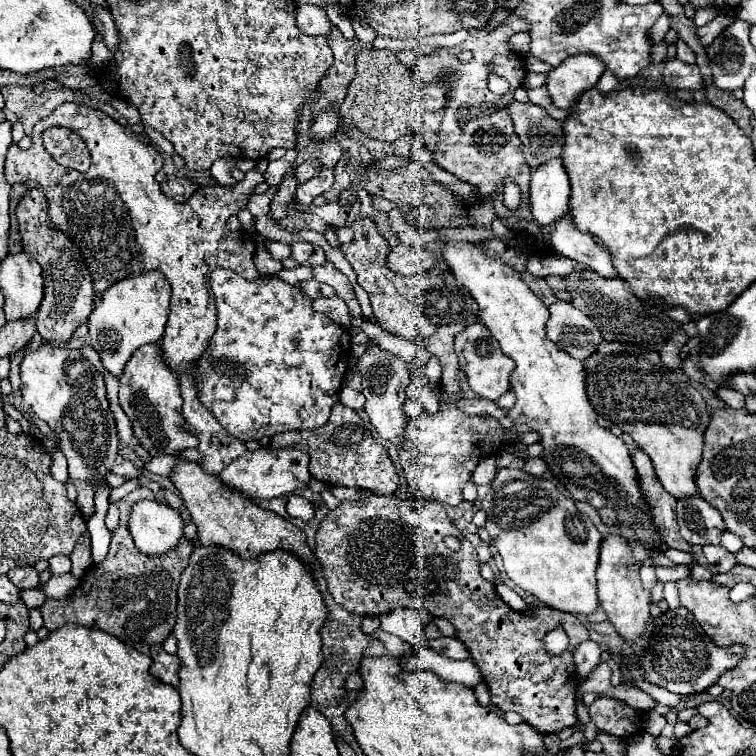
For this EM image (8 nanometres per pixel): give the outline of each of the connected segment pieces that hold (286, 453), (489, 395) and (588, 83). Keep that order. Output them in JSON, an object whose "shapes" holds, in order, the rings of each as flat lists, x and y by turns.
{"shapes":[[[259,448,255,452,247,450,239,458,235,458,225,470,221,470,219,478,227,488,237,490,239,494,247,496,249,500,269,500,269,498,277,498,277,496,307,488,311,482,311,474,309,474,307,464,309,464,307,454,303,454,299,450]],[[481,322,467,326,463,332,455,336,455,352,459,356,459,368,467,376,469,388,473,390,475,396,487,400,499,400,499,396,509,392,509,374,515,362,499,350,499,342,495,342,491,332]],[[591,54,567,58,567,62,563,62,547,74,545,86,551,96,551,104,555,108,573,110,581,94,595,86,603,70,605,66]]]}

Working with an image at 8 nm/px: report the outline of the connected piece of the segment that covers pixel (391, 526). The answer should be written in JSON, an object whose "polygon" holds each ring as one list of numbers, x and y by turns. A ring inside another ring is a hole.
{"polygon":[[361,490,359,500,343,500,335,510,329,510,321,520,315,534,315,554,323,566,323,576,327,578,327,586,331,596,339,606,357,614,357,616,381,616,395,608,423,608,433,616,447,618,455,626,455,636,467,646,471,660,479,666,483,682,491,692,491,702,497,704,503,712,517,712,523,720,535,728,539,734,557,734,565,728,573,728,577,724,575,704,577,704,577,672,573,666,575,648,581,640,589,640,587,626,559,610,549,606,531,606,531,612,515,612,509,608,495,592,495,586,487,582,479,574,479,558,475,548,463,538,463,534,455,528,455,524,447,518,445,506,437,500,415,502,399,496,385,496,377,492],[455,536,461,540,461,550,453,552,445,546,443,538],[563,626,569,636,569,650,563,656,547,656,543,650,543,636]]}

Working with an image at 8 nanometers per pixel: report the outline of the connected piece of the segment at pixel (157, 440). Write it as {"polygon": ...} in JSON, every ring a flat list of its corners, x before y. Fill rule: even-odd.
{"polygon":[[147,344,135,350,131,360,123,368,123,376,119,378,119,404,129,416,135,436,149,454,175,454,199,444,197,438,183,428,185,418,181,410,183,402,179,394,179,380,163,364,157,344]]}

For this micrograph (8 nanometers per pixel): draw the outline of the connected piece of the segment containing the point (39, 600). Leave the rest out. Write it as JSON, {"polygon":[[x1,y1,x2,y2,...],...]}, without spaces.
{"polygon":[[25,590,21,592,21,602,31,610,31,608,41,608,45,602,47,602,47,596,43,594,43,590]]}

